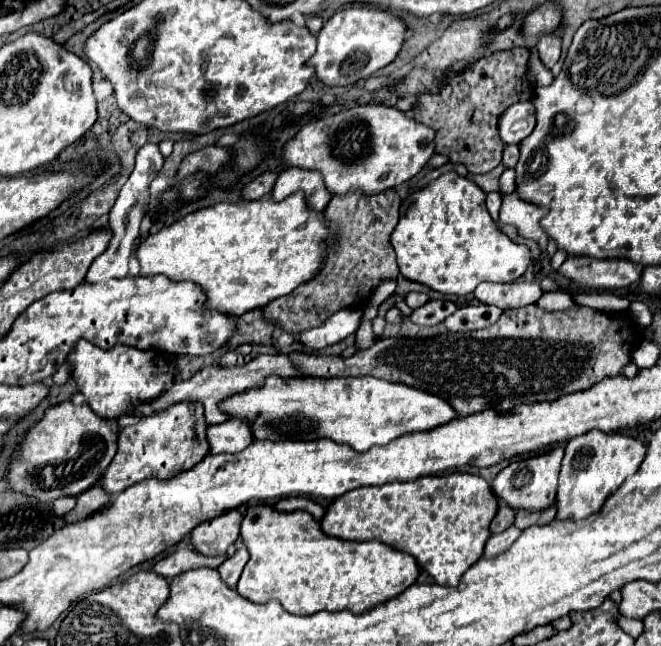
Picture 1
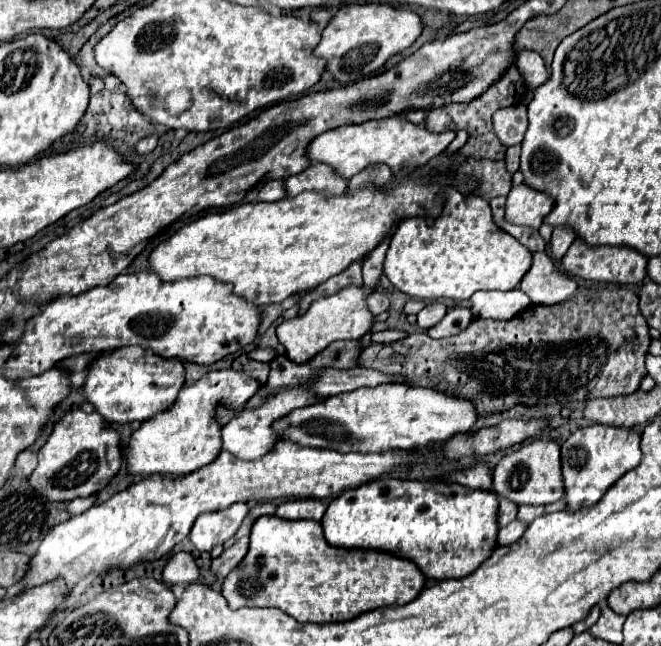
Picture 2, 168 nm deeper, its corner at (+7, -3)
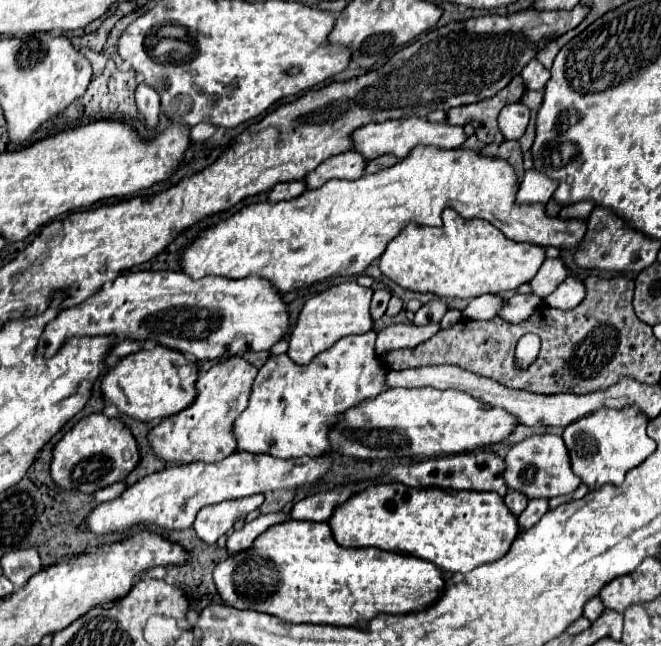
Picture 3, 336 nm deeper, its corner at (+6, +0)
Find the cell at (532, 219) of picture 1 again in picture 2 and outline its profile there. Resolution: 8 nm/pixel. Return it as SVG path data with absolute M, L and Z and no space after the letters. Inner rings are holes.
M526 184L514 186L506 202L506 220L538 230L544 216L552 210L552 204L552 198L540 190L530 190Z

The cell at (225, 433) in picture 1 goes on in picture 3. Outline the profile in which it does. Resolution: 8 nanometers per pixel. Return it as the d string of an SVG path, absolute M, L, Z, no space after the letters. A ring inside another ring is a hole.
M375 331L343 337L339 343L319 353L309 365L295 365L287 355L269 357L253 383L249 407L233 423L237 449L269 453L279 459L329 453L331 445L327 433L335 417L387 389L381 381L387 367L375 355L375 337Z

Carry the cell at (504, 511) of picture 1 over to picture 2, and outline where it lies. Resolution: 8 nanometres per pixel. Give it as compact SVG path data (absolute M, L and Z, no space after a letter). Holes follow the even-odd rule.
M500 498L500 512L498 512L498 524L500 526L506 526L510 524L518 514L518 506L514 506L514 502L506 500L506 498Z

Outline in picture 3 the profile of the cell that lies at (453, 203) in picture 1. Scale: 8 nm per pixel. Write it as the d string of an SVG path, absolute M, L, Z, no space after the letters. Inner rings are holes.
M447 207L441 227L407 225L387 245L379 269L385 277L411 291L473 299L483 293L503 293L529 283L543 259L543 247L511 241L489 221L463 219L455 209Z

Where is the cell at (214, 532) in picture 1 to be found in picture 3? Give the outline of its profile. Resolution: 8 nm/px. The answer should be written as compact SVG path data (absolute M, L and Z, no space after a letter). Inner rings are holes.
M253 495L247 499L233 499L233 501L223 501L219 505L207 505L197 513L193 529L203 543L213 545L237 521L245 519L251 511L259 509L261 503L263 495Z

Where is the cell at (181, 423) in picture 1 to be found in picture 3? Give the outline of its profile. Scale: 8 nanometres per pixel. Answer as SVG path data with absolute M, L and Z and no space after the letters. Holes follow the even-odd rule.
M231 357L223 363L213 365L205 375L197 379L195 401L183 411L163 419L149 431L147 441L153 447L155 455L159 455L159 459L163 459L165 463L217 463L231 455L237 449L235 437L231 435L231 425L247 407L255 377L257 367L247 363L243 357Z

